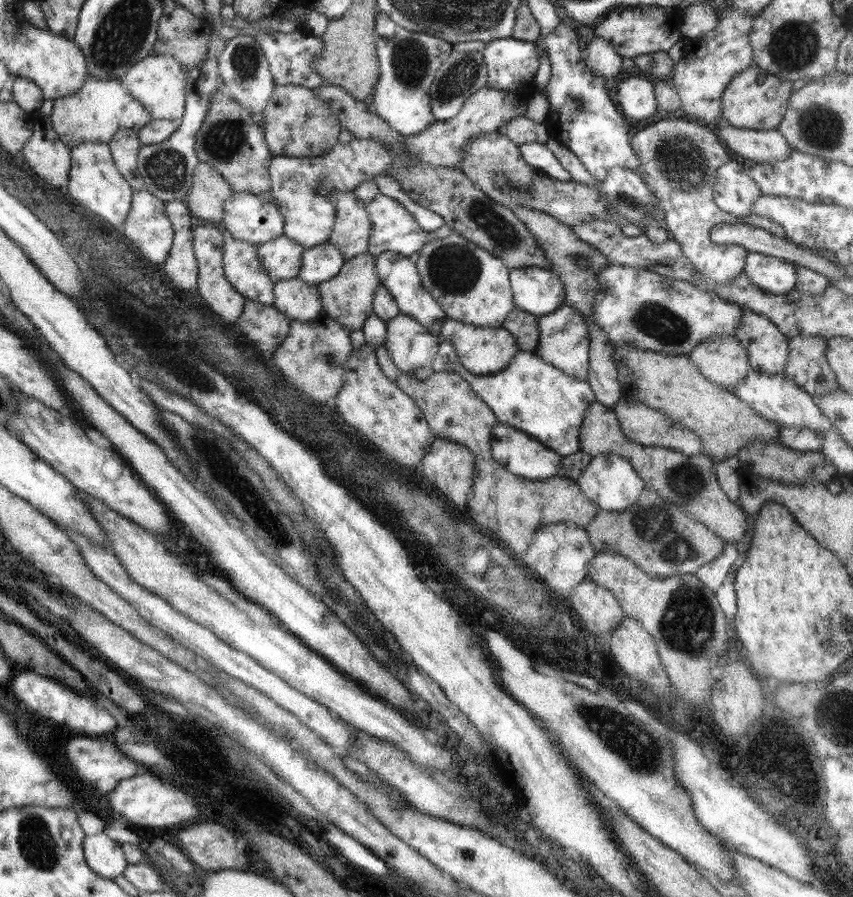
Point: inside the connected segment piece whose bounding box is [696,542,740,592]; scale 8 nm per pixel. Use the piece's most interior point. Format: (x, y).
(712, 574)

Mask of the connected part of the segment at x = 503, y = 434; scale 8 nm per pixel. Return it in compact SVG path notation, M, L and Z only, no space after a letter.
M501 423L494 425L492 429L491 453L498 464L501 464L512 474L526 478L528 481L546 480L550 477L568 477L576 481L589 467L592 459L580 450L573 455L559 455L557 452L550 450L547 445L540 444L540 442L534 440L525 432Z

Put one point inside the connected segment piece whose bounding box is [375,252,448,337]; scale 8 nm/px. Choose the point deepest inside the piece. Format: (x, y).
(398, 274)

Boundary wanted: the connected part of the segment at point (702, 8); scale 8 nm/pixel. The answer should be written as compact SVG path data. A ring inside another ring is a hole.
M694 3L683 14L681 33L685 40L696 40L716 28L717 12L708 3Z

